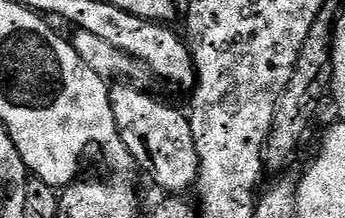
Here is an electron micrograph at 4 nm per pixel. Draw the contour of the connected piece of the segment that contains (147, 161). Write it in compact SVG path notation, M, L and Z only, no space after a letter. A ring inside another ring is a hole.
M120 80L117 81L111 87L112 92L112 107L114 108L114 120L116 121L116 127L118 128L118 132L120 133L120 139L122 140L122 144L125 148L128 149L128 155L133 160L133 163L138 167L141 166L142 169L145 170L146 173L152 177L152 182L154 185L157 186L160 190L165 190L163 193L168 196L184 196L187 195L189 192L188 189L193 189L196 186L196 177L200 175L200 161L198 160L198 148L196 147L196 137L194 136L194 132L192 131L192 119L189 117L187 113L184 114L180 110L175 110L172 106L167 106L164 102L159 102L156 98L151 98L150 95L147 94L144 90L139 90L139 85L133 84L131 81L128 80Z

